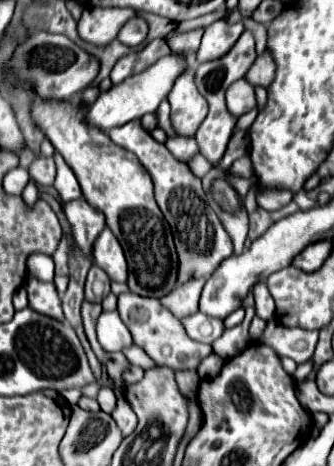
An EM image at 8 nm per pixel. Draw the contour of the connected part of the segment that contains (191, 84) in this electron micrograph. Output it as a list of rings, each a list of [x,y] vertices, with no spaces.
[[[195,65],[187,67],[167,95],[171,103],[171,123],[183,137],[193,137],[207,115],[207,101],[195,85]]]

